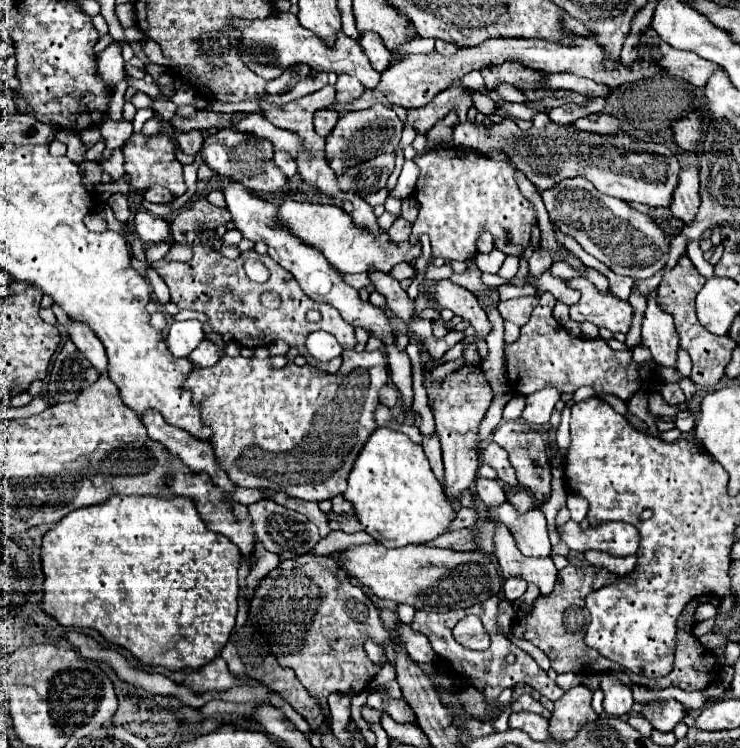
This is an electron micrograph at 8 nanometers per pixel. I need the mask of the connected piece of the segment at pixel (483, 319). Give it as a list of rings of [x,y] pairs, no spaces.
[[[441,280],[439,284],[435,284],[433,304],[437,308],[449,308],[463,320],[471,322],[479,338],[485,338],[493,330],[493,324],[487,320],[487,314],[479,306],[477,298],[469,290],[453,284],[451,280]]]

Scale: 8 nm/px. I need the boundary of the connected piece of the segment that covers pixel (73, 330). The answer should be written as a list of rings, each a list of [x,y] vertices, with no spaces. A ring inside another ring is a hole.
[[[69,320],[69,336],[79,348],[79,352],[83,352],[101,374],[105,374],[107,356],[105,356],[105,348],[101,340],[97,338],[97,334],[93,334],[91,328],[87,328],[87,324],[81,324],[81,320]]]

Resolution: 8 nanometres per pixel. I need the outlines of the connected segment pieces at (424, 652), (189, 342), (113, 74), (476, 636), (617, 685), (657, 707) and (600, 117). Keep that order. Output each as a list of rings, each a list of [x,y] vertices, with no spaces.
[[[399,624],[399,636],[401,636],[401,644],[407,648],[409,656],[417,662],[417,664],[431,664],[435,660],[435,652],[429,644],[429,640],[419,634],[419,632],[413,632],[409,626],[405,624]]]
[[[187,320],[187,322],[173,322],[167,334],[167,346],[169,352],[175,358],[185,358],[189,356],[197,344],[205,340],[203,324],[199,320]]]
[[[119,42],[99,54],[99,76],[111,86],[115,86],[125,78],[125,62],[121,56]]]
[[[473,614],[459,620],[459,638],[455,638],[463,648],[469,650],[487,650],[489,648],[489,634],[483,628],[481,620]]]
[[[601,674],[601,690],[605,694],[603,710],[609,716],[629,714],[629,710],[633,706],[633,696],[631,696],[631,688],[629,686],[621,684],[617,678],[613,678],[609,674]]]
[[[655,700],[643,704],[641,716],[649,720],[655,730],[671,732],[681,722],[685,712],[683,712],[683,704],[679,704],[677,700]]]
[[[591,114],[591,116],[579,118],[573,126],[579,130],[597,132],[597,134],[623,134],[621,120],[613,118],[609,114]]]

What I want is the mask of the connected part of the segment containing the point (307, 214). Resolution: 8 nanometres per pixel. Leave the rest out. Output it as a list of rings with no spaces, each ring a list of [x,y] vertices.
[[[287,200],[279,208],[279,220],[289,228],[291,234],[301,238],[305,244],[323,252],[323,256],[343,274],[357,272],[391,272],[399,262],[411,262],[421,256],[421,244],[407,240],[407,244],[393,244],[387,232],[373,234],[365,228],[355,226],[351,214],[347,214],[339,206],[323,206],[323,204],[303,204],[295,200]]]

